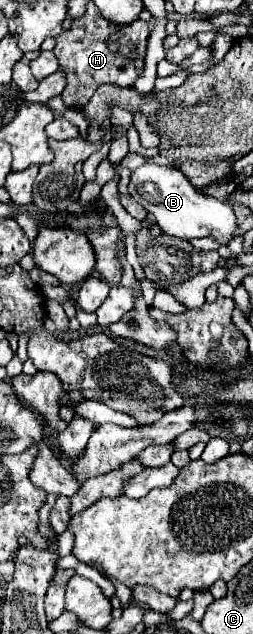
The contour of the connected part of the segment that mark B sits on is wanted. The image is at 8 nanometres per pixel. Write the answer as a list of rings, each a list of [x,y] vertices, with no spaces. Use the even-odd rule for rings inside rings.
[[[143,164],[131,174],[129,194],[133,200],[137,200],[149,214],[155,216],[159,228],[163,234],[181,238],[181,240],[193,240],[197,234],[201,236],[213,236],[219,246],[229,244],[235,238],[237,230],[237,216],[229,202],[219,200],[215,196],[201,194],[189,178],[173,168],[173,166],[157,166],[157,164]]]

